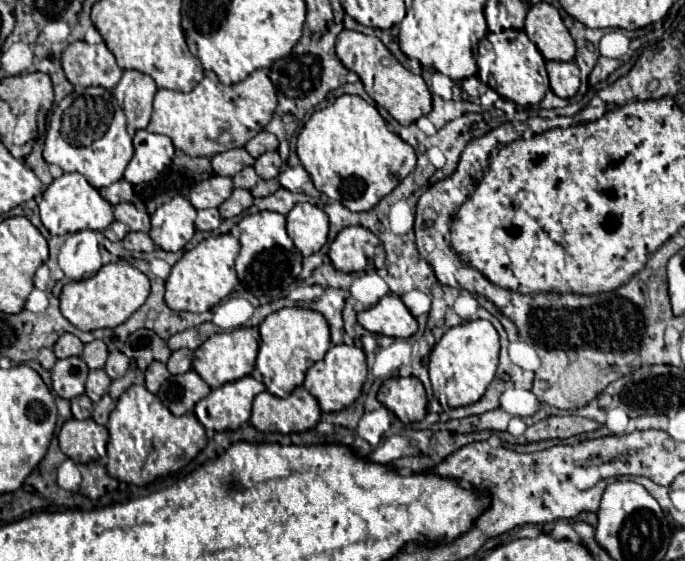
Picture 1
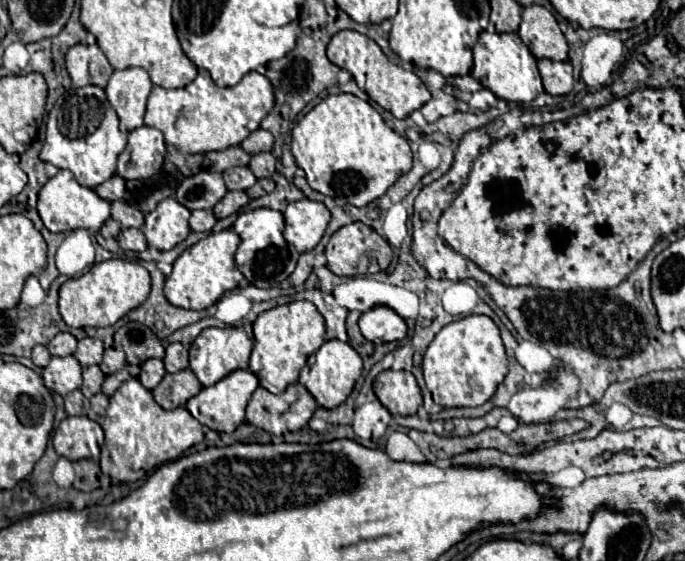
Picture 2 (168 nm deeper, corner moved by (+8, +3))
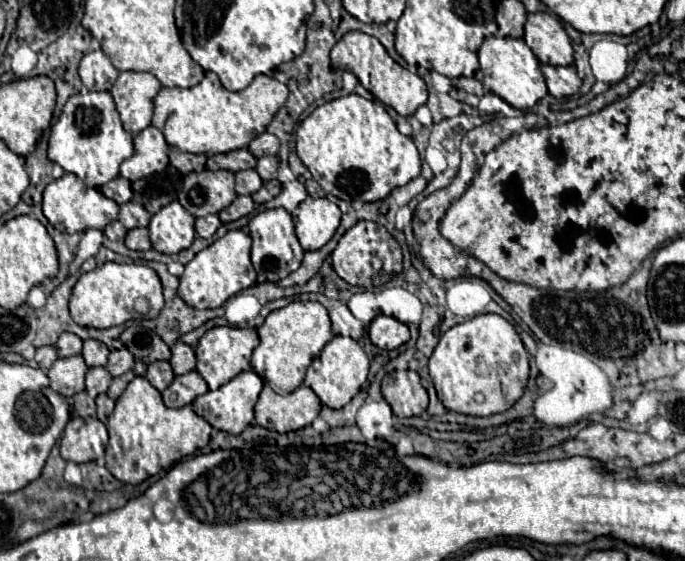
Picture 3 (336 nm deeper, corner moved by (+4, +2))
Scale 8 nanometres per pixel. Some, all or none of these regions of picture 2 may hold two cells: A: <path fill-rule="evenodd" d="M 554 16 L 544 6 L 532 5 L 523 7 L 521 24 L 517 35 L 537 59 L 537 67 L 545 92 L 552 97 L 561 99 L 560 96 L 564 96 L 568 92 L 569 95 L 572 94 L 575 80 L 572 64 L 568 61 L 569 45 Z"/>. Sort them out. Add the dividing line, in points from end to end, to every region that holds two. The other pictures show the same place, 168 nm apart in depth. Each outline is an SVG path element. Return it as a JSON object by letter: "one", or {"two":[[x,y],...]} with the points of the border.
{"A":{"two":[[537,60],[547,58],[567,61]]}}

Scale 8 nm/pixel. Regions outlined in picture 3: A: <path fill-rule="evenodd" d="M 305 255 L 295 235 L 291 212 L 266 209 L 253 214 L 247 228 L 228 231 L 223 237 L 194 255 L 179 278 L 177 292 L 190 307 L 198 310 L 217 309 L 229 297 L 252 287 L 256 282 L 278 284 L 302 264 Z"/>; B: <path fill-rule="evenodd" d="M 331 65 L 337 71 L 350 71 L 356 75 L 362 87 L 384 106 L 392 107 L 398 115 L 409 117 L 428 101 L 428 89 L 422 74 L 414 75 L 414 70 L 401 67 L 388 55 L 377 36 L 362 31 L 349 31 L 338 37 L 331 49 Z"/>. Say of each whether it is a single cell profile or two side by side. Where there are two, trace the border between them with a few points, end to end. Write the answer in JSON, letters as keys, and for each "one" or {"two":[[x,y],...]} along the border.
{"A":{"two":[[246,229],[251,239],[250,261],[258,280]]},"B":"one"}

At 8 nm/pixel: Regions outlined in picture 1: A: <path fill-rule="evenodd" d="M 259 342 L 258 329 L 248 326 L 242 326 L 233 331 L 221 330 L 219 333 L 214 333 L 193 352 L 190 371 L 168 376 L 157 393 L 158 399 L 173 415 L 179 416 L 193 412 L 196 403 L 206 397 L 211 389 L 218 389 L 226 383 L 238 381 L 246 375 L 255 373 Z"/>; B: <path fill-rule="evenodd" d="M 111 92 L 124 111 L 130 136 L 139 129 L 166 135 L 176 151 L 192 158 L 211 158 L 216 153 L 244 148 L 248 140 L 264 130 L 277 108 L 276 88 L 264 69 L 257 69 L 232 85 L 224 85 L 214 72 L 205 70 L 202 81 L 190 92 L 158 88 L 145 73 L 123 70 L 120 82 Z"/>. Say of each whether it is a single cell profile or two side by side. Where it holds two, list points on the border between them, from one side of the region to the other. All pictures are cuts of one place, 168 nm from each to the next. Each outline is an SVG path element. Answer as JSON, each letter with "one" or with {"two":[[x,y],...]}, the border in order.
{"A":{"two":[[192,368],[201,378],[211,388]]},"B":{"two":[[159,88],[153,96],[152,112],[145,128]]}}

